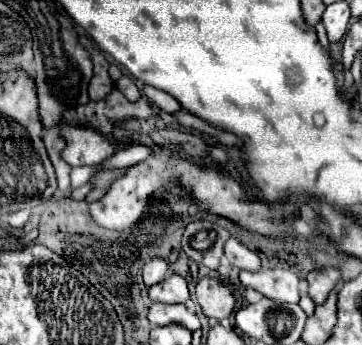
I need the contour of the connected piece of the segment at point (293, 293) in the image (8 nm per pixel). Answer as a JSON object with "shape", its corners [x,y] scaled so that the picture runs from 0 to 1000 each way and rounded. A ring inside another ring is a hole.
{"shape":[[[713,783],[663,788],[663,817],[680,835],[713,841],[724,858],[768,875],[823,875],[823,806],[801,783]]]}

